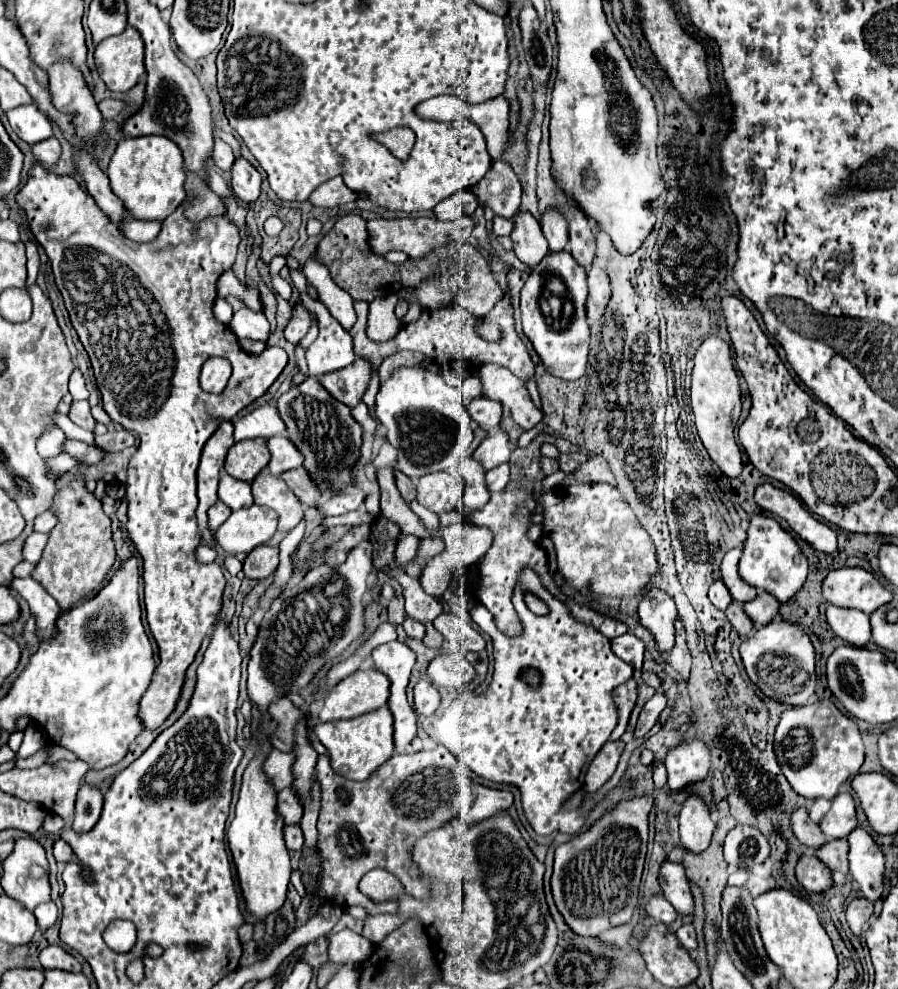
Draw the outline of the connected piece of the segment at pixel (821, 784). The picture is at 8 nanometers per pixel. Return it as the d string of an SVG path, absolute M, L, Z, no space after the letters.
M831 701L783 711L775 729L775 755L789 785L807 799L833 799L839 793L839 785L857 775L865 759L855 721L843 715Z

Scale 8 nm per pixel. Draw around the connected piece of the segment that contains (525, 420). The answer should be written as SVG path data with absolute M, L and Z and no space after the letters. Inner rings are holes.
M487 363L483 367L473 369L473 375L481 379L483 395L487 399L499 401L505 409L509 409L515 423L521 425L523 429L531 429L543 419L541 409L533 405L527 393L525 381L515 377L507 367Z

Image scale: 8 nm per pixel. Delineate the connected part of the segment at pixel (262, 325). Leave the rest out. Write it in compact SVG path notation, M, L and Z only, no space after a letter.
M247 307L239 309L235 315L233 315L233 321L229 323L229 327L233 329L233 333L239 337L239 339L255 339L255 341L261 341L261 343L267 343L269 341L269 321L265 319L263 313L253 313L251 309L247 311Z

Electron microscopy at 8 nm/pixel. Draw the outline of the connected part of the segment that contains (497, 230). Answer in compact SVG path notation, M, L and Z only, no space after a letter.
M495 215L495 219L493 219L493 233L495 235L509 235L511 229L513 229L513 221Z

